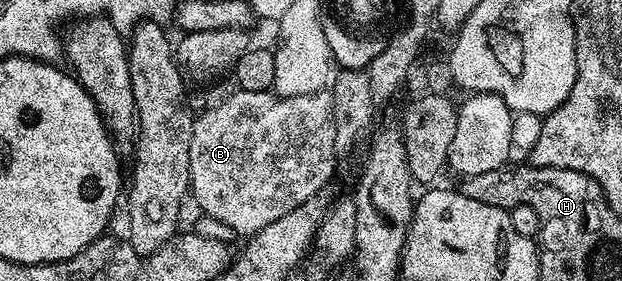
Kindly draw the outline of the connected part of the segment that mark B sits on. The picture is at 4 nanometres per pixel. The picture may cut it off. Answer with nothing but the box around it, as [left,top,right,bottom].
[190,89,338,235]

